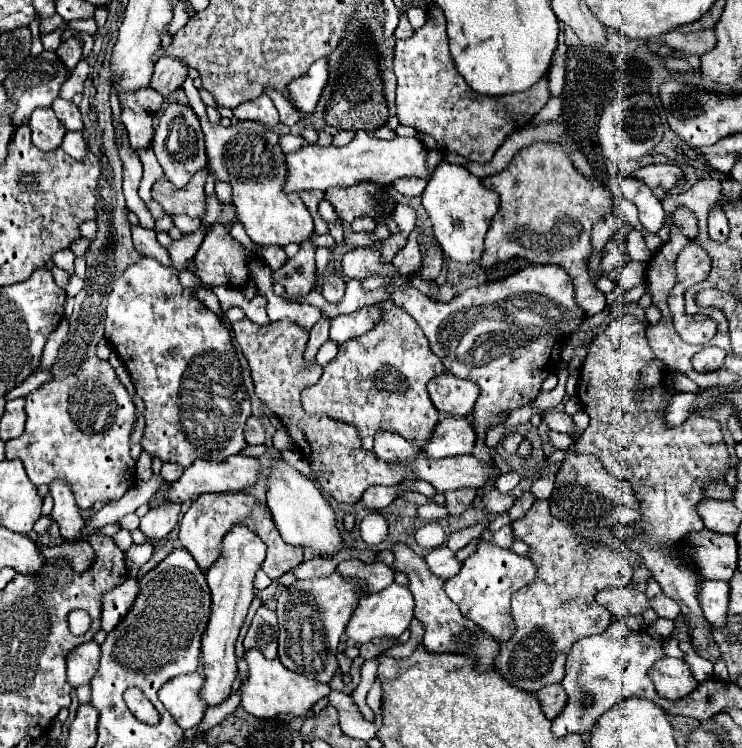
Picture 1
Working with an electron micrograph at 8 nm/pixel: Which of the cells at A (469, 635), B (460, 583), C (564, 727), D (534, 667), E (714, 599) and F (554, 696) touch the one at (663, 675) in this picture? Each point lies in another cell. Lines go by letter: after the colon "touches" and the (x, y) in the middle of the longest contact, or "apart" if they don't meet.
A: apart
B: apart
C: touches (652, 680)
D: apart
E: apart
F: apart

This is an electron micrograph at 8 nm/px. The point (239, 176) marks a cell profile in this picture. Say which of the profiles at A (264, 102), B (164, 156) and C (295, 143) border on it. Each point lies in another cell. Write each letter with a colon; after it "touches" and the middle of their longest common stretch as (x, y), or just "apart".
A: touches (258, 121)
B: touches (203, 136)
C: touches (280, 146)

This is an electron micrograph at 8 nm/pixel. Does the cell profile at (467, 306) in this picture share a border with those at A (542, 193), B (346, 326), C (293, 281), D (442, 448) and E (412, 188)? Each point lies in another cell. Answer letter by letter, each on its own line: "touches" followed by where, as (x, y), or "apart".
A: touches (569, 278)
B: touches (354, 310)
C: touches (296, 298)
D: touches (475, 439)
E: apart

